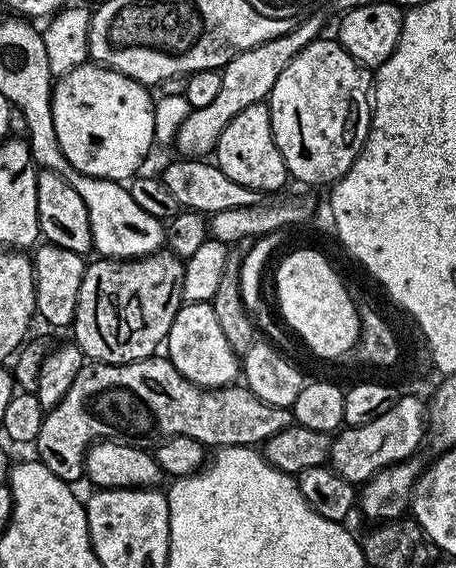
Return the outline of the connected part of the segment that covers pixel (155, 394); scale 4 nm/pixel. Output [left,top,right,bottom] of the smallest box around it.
[33,356,293,483]

